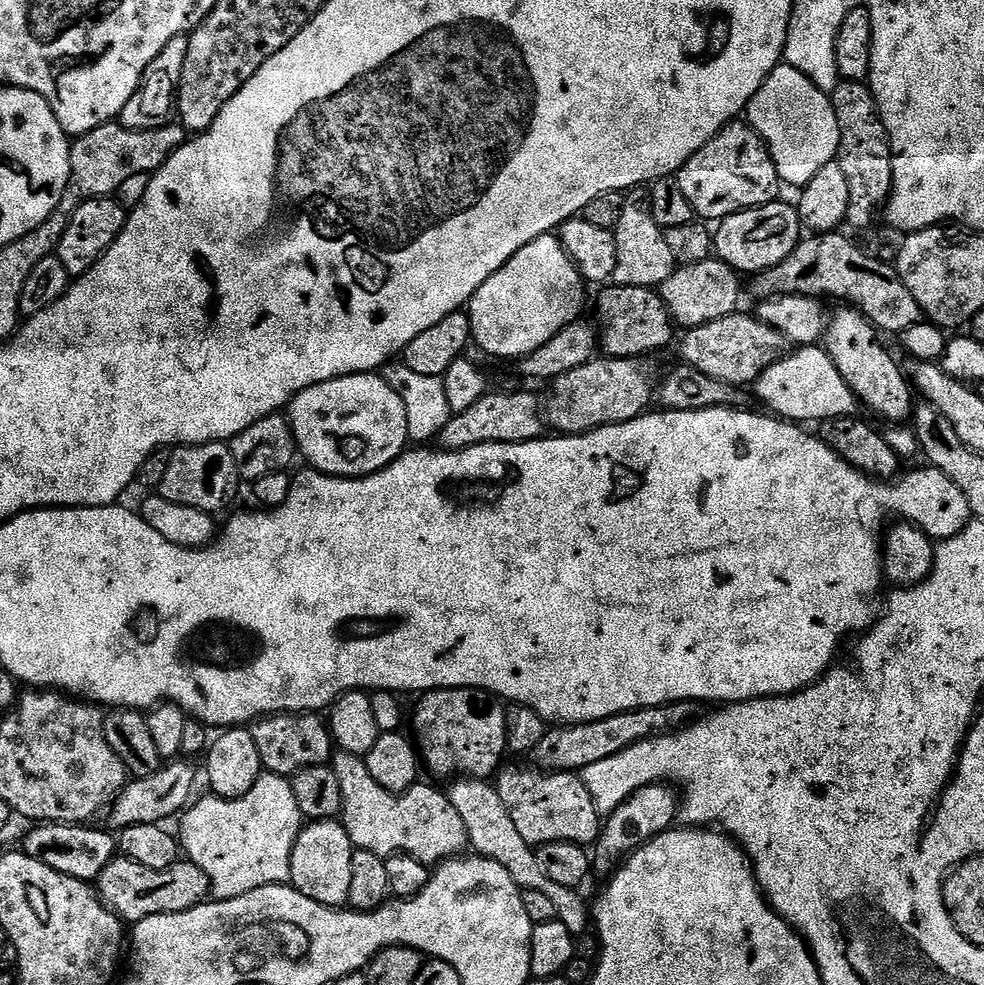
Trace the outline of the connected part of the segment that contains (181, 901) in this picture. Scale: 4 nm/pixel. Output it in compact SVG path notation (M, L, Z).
M123 858L111 860L102 870L98 881L100 903L109 908L118 919L129 925L154 914L178 914L182 910L196 908L210 896L210 885L206 874L191 862L177 862L166 870L150 870Z

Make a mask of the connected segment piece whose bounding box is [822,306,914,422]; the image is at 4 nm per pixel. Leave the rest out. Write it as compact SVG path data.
M837 308L840 309L833 316L831 313L827 321L822 344L834 366L838 366L838 374L842 374L857 401L863 407L865 404L874 415L892 420L888 422L907 421L914 411L914 388L909 377L907 380L903 370L896 365L895 358L888 356L887 350L880 345L877 328L857 308Z

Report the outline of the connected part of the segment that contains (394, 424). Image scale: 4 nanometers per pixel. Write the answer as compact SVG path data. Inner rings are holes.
M358 372L354 376L339 376L330 382L310 386L292 399L291 412L290 423L299 455L305 456L307 463L317 472L325 472L328 476L372 476L396 461L410 444L406 406L402 406L402 398L394 394L380 374Z

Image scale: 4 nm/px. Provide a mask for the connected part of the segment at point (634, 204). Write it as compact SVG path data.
M625 199L622 218L618 218L618 226L614 229L618 246L618 266L614 266L611 283L622 286L642 286L659 289L660 285L670 278L678 265L674 254L670 254L670 245L666 243L664 229L654 222L651 199Z

